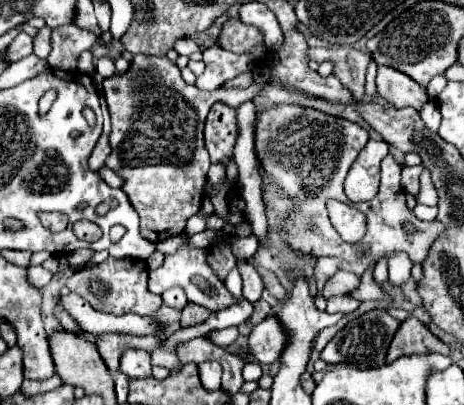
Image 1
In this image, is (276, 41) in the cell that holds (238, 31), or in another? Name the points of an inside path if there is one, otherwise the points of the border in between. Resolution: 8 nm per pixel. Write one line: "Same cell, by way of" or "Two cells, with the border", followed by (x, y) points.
Two cells, with the border (240, 19), (245, 24), (256, 26), (257, 28), (259, 28), (259, 30), (263, 31), (264, 45)

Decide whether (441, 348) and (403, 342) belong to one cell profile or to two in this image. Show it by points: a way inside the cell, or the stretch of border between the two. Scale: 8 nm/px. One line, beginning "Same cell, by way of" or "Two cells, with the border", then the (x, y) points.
Same cell, by way of (420, 333)

